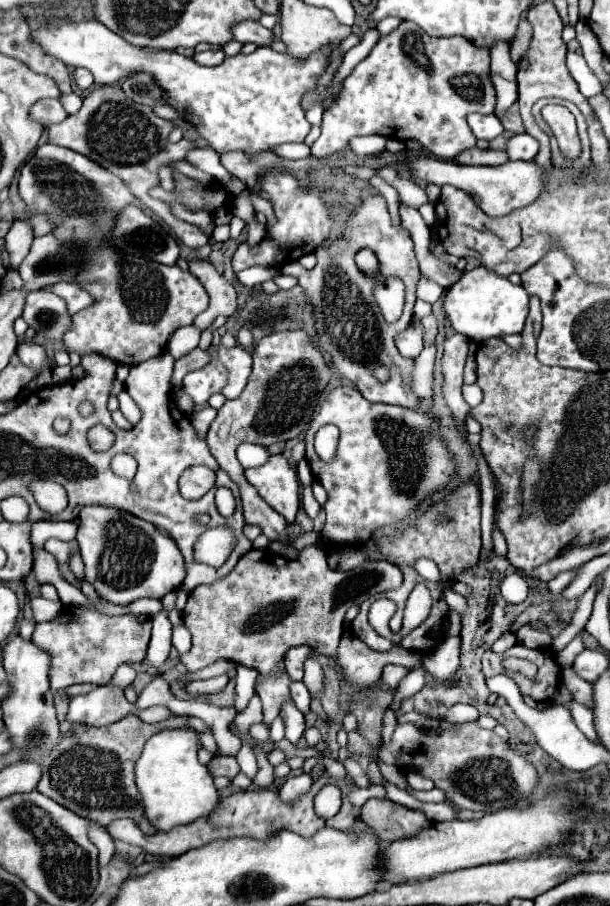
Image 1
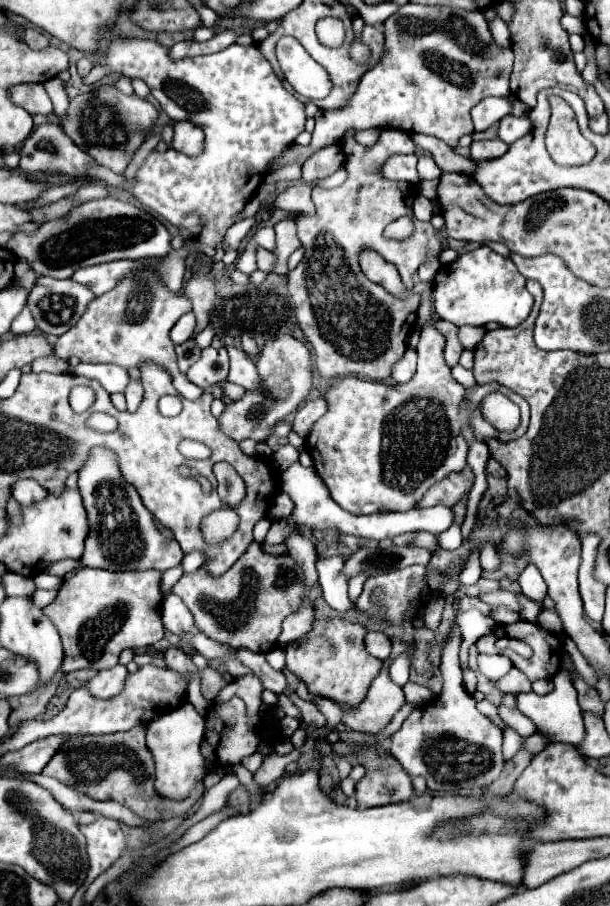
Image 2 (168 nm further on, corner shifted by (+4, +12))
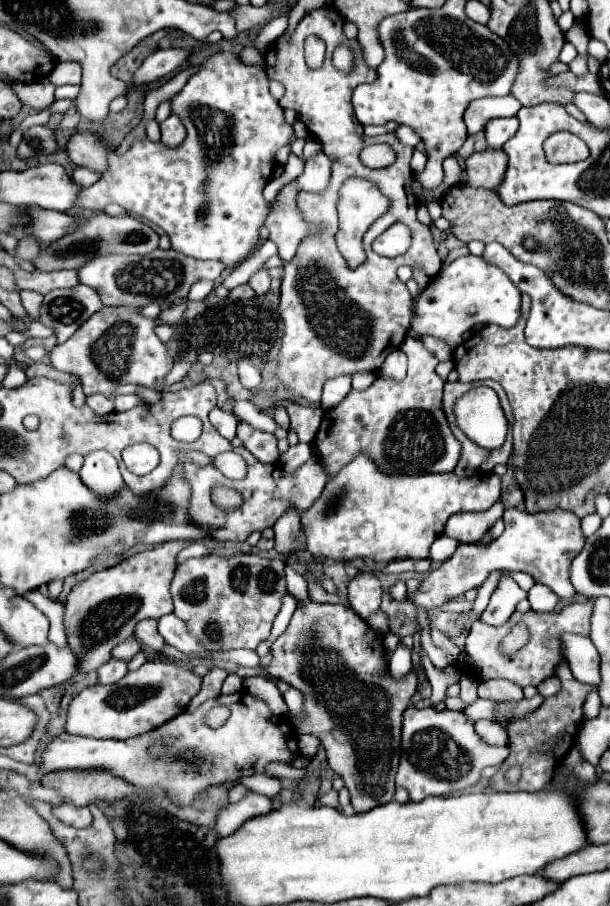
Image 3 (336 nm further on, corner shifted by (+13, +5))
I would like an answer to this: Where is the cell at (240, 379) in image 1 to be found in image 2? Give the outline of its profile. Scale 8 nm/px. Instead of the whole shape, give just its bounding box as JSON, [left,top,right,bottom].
[228,346,260,390]

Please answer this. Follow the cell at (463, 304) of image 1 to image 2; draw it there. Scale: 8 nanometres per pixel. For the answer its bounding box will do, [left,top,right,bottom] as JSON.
[432,246,534,328]

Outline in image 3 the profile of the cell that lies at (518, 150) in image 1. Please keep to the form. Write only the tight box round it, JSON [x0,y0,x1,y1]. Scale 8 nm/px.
[485,117,519,149]

